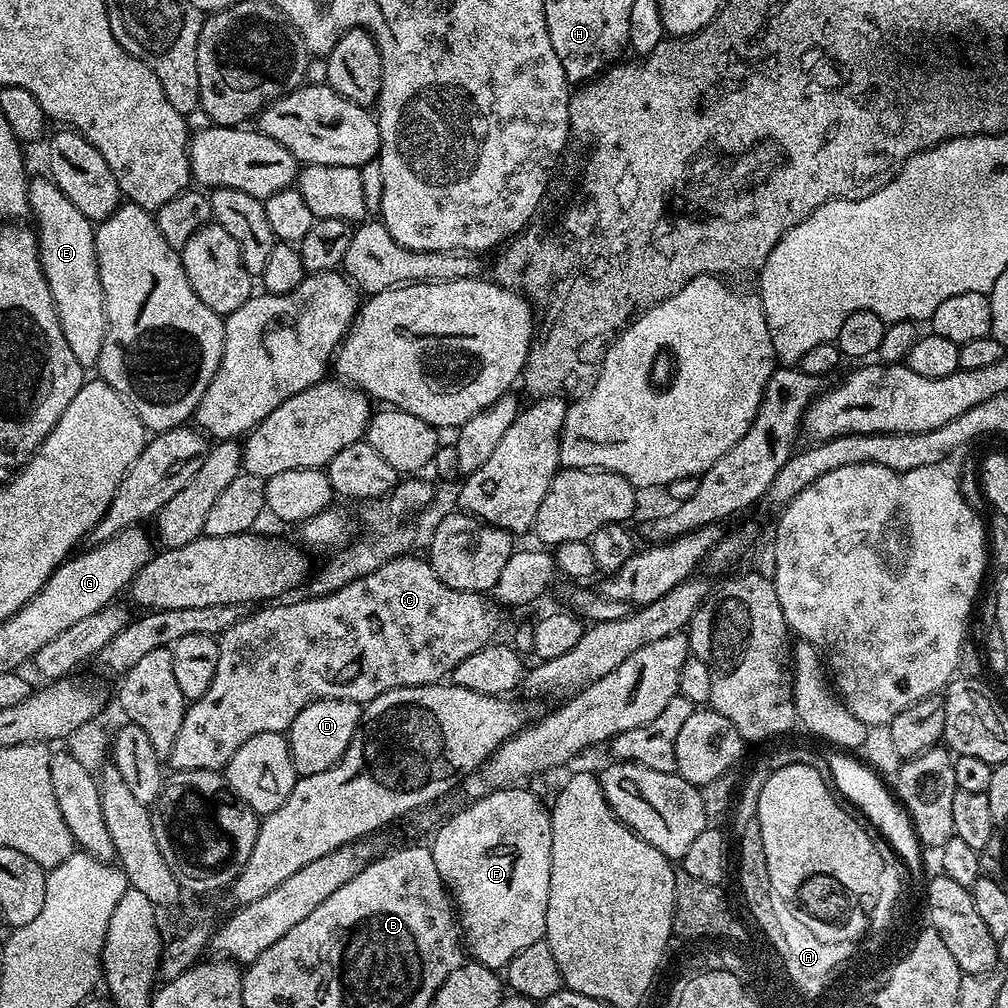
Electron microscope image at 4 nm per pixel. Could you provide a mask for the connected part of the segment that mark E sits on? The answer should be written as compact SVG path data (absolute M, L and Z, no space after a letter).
M43 179L28 181L28 206L31 219L36 219L34 231L38 237L40 265L54 298L56 317L62 326L66 346L70 346L74 358L78 358L85 370L92 370L99 365L102 342L108 329L104 291L96 265L96 228L51 179Z

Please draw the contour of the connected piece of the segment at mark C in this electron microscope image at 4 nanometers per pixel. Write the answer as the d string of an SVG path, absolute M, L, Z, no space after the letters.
M413 554L400 555L385 564L373 573L366 574L356 581L342 586L337 592L330 593L328 596L315 596L305 598L306 600L296 600L293 604L288 602L276 602L271 606L261 607L254 616L246 619L239 619L237 624L231 626L227 631L218 636L220 653L218 654L218 666L214 670L214 678L210 682L210 690L202 694L202 698L187 705L182 722L182 730L178 730L178 738L174 742L174 750L170 757L171 766L178 772L189 772L190 770L217 770L227 769L230 758L238 754L238 750L250 738L258 734L270 734L271 732L287 733L291 729L294 718L306 706L310 706L316 700L354 700L363 706L369 700L378 698L383 692L394 690L400 687L422 687L423 684L439 684L453 670L456 669L458 662L463 658L491 643L498 624L495 614L488 609L487 600L481 593L470 593L466 591L456 591L450 586L446 586L434 574L431 564L427 559L420 560Z

